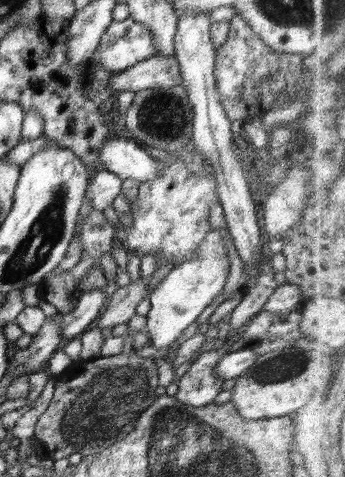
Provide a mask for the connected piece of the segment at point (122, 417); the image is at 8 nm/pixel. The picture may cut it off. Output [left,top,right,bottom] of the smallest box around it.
[34,352,159,461]

